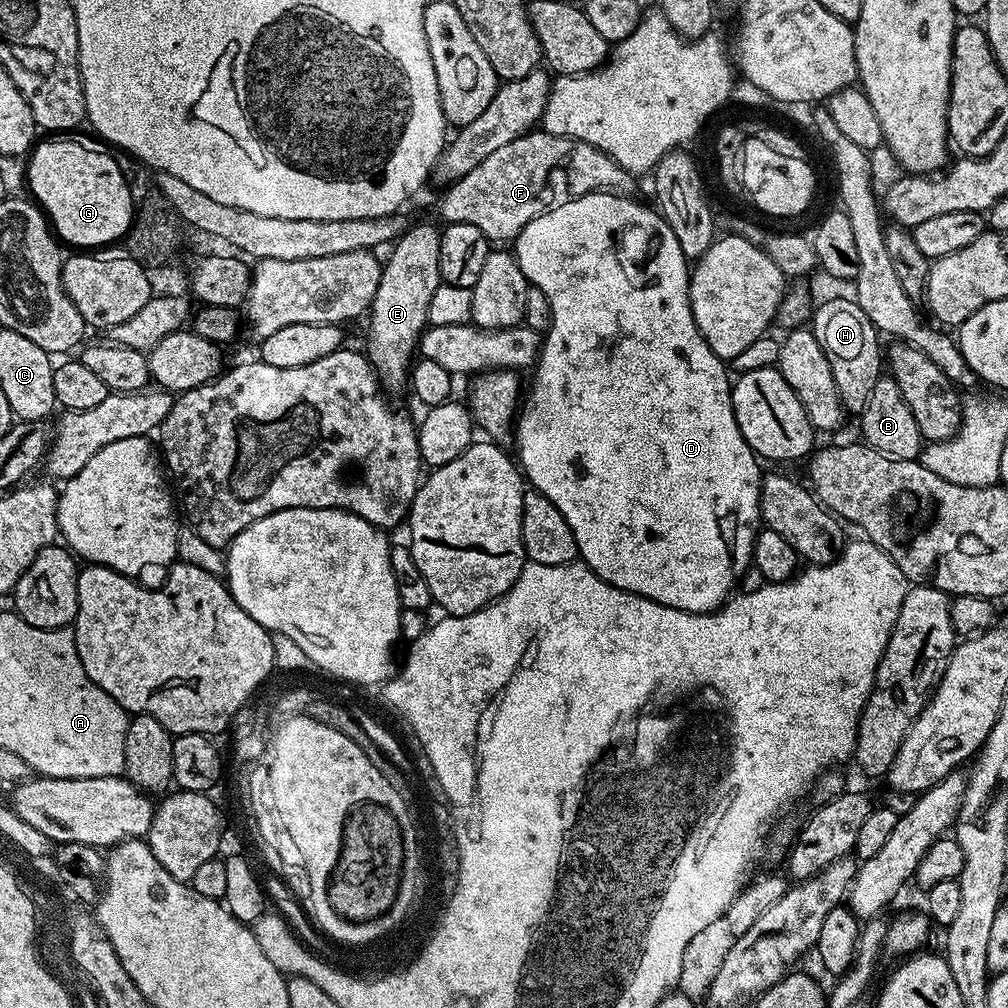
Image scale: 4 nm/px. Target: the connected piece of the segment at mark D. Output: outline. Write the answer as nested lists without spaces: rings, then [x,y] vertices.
[[[594,191],[579,197],[577,200],[566,202],[565,205],[550,208],[548,212],[542,213],[541,216],[534,218],[525,225],[521,232],[515,236],[514,245],[516,245],[516,248],[514,247],[514,255],[518,266],[522,270],[524,277],[527,278],[529,285],[542,290],[542,294],[546,294],[546,298],[550,298],[552,325],[549,326],[546,335],[543,337],[539,359],[534,365],[536,377],[532,380],[532,389],[529,392],[527,389],[526,395],[522,400],[522,407],[518,412],[518,419],[514,425],[514,442],[516,440],[516,448],[520,451],[518,464],[522,469],[525,481],[535,491],[541,492],[546,498],[550,498],[550,502],[554,502],[554,506],[558,506],[558,510],[562,510],[562,518],[566,518],[566,526],[570,526],[570,530],[574,534],[579,559],[587,564],[596,575],[606,582],[610,582],[614,587],[621,588],[623,592],[633,592],[671,608],[686,610],[687,612],[715,612],[721,604],[725,603],[733,595],[734,589],[741,583],[741,576],[748,566],[752,564],[752,547],[756,541],[757,531],[762,524],[760,519],[762,464],[756,453],[746,442],[746,438],[742,438],[742,430],[738,430],[738,422],[734,418],[734,406],[732,405],[733,381],[730,379],[729,369],[726,367],[725,361],[719,360],[714,354],[714,350],[710,350],[710,346],[704,341],[698,326],[694,322],[694,314],[690,306],[690,294],[688,293],[690,261],[682,254],[682,246],[678,246],[678,238],[674,238],[674,230],[670,230],[670,226],[665,222],[664,217],[660,215],[659,211],[649,208],[644,204],[639,204],[636,198],[631,195],[620,195],[617,192],[609,191]]]

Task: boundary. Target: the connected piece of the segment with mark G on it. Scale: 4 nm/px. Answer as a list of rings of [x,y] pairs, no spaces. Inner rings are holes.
[[[72,138],[44,139],[27,157],[28,184],[32,187],[35,203],[46,213],[55,235],[65,245],[77,244],[80,250],[96,250],[99,244],[108,244],[119,236],[120,239],[127,237],[132,227],[134,200],[132,204],[132,192],[119,162],[96,148],[68,140]]]

